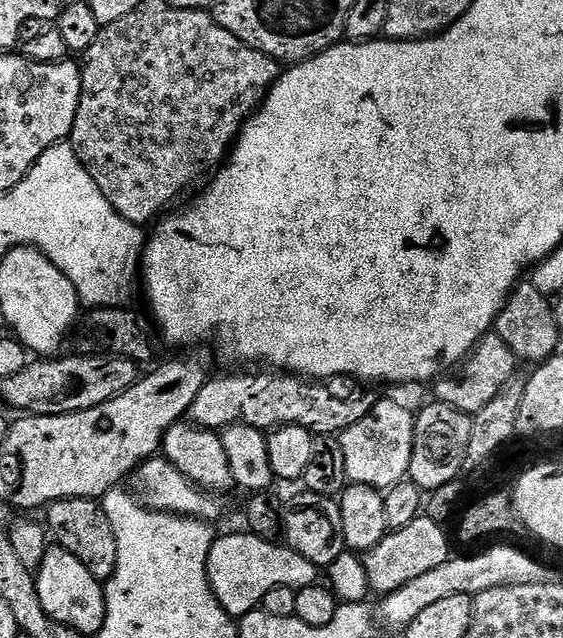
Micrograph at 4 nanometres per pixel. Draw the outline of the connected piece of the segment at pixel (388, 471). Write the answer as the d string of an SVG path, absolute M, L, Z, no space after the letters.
M377 398L376 404L370 413L366 413L366 417L362 417L362 421L354 421L354 425L339 432L347 482L386 489L408 478L415 424L413 408L403 407L396 399Z

